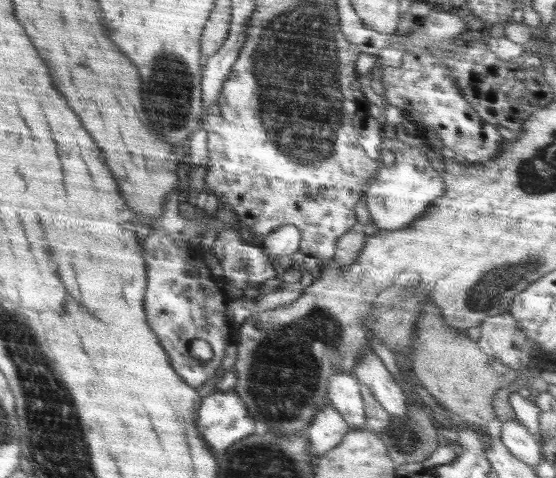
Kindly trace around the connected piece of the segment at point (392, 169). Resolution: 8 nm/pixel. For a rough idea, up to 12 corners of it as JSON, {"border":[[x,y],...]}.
{"border":[[395,149],[365,188],[379,231],[409,225],[445,193],[421,149]]}

